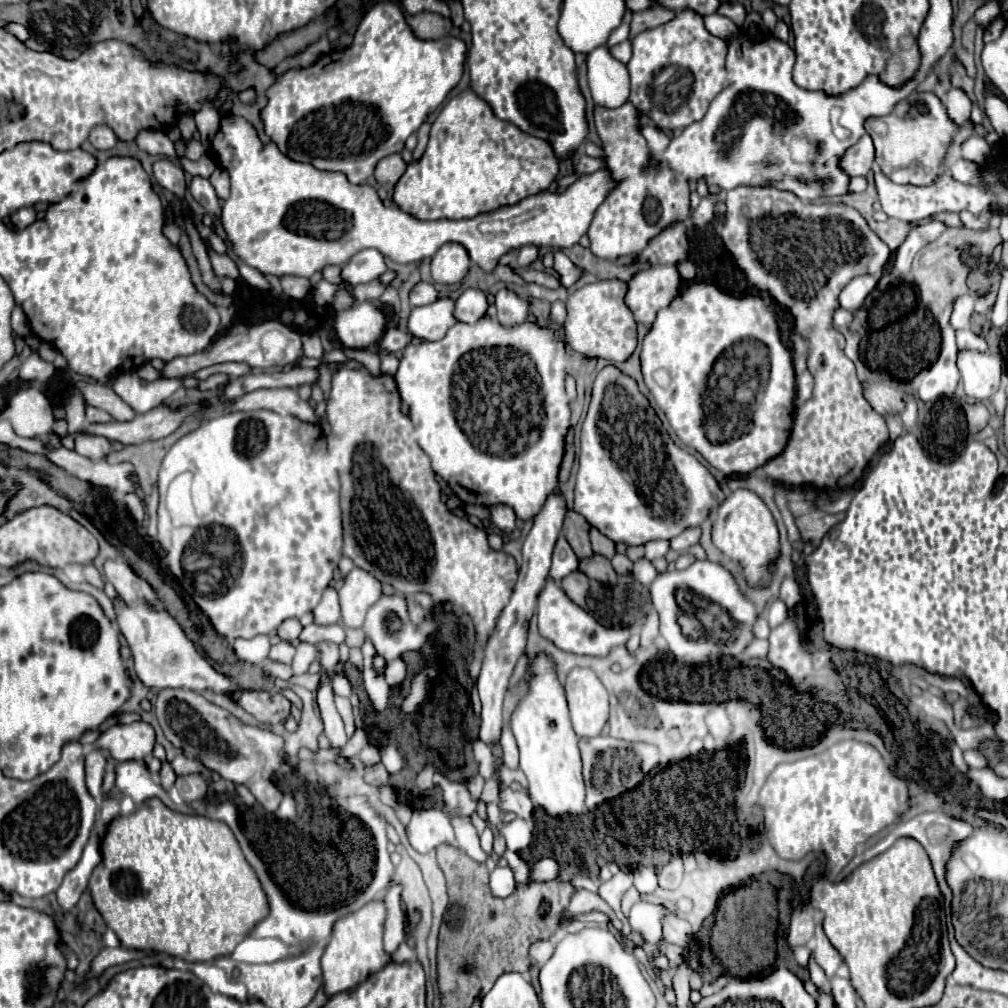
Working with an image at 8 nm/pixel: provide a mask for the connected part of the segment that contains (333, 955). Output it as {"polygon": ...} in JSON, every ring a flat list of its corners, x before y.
{"polygon":[[372,900,366,906,362,906,360,910,342,916,334,924,332,938,322,956,324,990,328,996,356,988,362,980,366,980,370,974,382,970,390,962,390,956,382,948,384,922,386,922,386,904,382,900]]}

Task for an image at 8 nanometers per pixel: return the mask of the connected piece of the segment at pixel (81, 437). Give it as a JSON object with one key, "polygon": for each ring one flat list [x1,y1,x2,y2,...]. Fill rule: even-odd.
{"polygon":[[76,432,74,442,76,442,76,452,90,458,90,460,100,460,112,450,110,440,104,436,96,436,96,434]]}

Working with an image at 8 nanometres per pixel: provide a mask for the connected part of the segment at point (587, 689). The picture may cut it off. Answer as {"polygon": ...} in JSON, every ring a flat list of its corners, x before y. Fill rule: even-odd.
{"polygon":[[574,668,566,678,566,698,574,732,584,738,598,736,608,720,608,692,590,668]]}

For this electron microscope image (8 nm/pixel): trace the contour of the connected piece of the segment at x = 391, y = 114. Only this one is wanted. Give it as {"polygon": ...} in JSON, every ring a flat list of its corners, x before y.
{"polygon":[[378,2,360,20,348,48,330,52,308,68,288,70,268,88,268,102,260,112,264,132,290,160,306,162,326,172,342,172,352,184,362,184,374,174,378,160,402,152,406,138,444,102,462,76,464,60,466,46,462,40,452,36,440,40,418,40,406,24,398,4]]}

